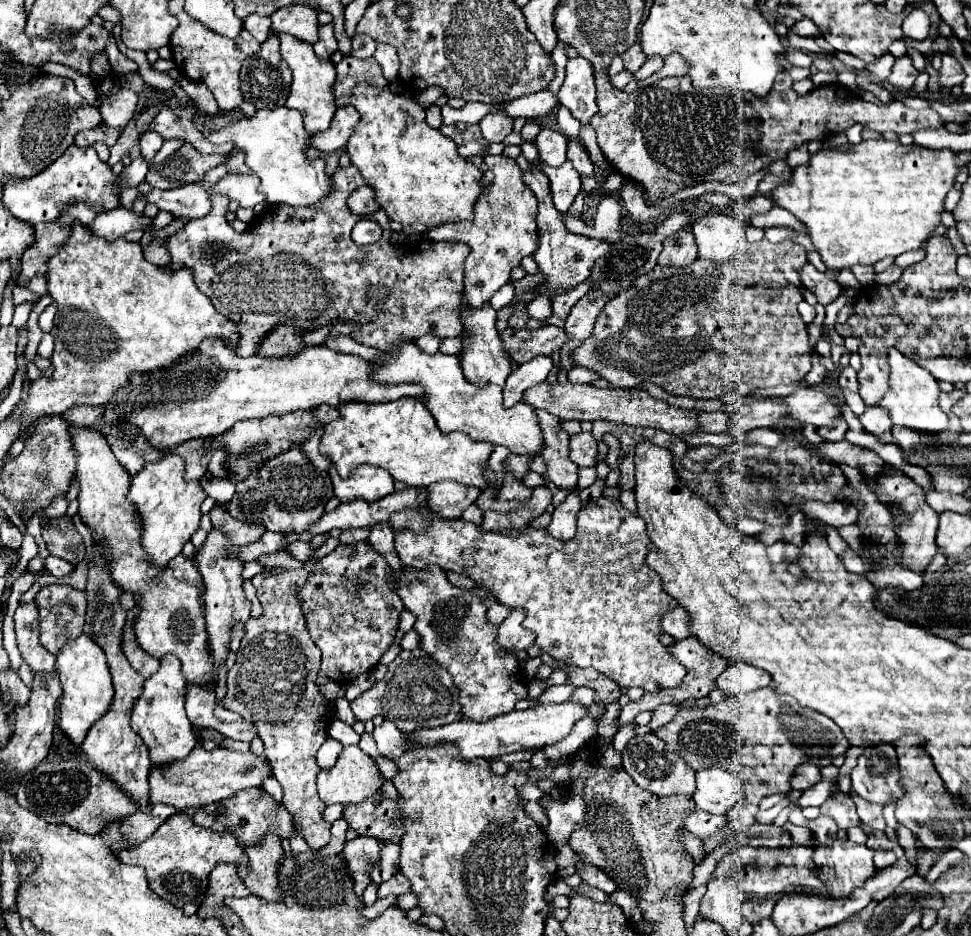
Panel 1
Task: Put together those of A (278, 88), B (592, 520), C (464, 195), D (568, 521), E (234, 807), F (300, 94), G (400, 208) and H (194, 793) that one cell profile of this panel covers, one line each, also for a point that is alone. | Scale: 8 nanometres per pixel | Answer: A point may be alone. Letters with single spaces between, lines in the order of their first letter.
A
B
C G
D
E
F
H

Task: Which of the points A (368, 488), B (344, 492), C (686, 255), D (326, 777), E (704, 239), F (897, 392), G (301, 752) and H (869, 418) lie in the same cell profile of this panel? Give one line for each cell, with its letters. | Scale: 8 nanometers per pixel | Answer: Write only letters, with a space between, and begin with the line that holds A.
A B
C
D
E
F
G
H

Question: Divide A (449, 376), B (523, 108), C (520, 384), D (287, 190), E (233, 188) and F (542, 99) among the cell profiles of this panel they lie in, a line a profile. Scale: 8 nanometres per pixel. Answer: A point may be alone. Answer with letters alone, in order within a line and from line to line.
A
B F
C
D
E

